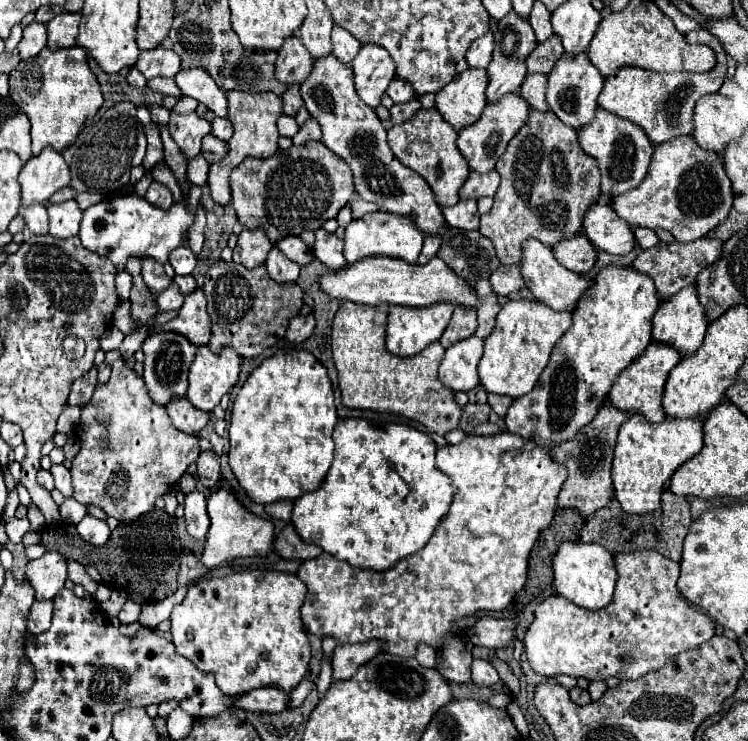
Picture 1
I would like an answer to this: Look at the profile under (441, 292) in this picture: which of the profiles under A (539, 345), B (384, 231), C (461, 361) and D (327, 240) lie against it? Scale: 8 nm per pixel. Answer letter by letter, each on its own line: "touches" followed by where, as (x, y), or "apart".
A: apart
B: touches (384, 256)
C: apart
D: touches (337, 268)

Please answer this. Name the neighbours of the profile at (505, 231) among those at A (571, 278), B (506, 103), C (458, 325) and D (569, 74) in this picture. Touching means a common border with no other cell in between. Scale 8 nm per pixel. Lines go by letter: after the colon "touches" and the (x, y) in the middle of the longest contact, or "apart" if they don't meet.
A: touches (529, 238)
B: touches (512, 138)
C: apart
D: touches (562, 120)

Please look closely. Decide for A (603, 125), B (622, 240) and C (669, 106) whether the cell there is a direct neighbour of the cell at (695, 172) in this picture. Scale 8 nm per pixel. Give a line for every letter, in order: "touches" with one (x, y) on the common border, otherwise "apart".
A: touches (641, 180)
B: touches (619, 216)
C: touches (673, 138)

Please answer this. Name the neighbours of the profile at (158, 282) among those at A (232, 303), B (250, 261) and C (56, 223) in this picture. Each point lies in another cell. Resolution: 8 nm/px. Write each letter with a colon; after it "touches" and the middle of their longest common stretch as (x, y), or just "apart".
A: apart
B: apart
C: apart

